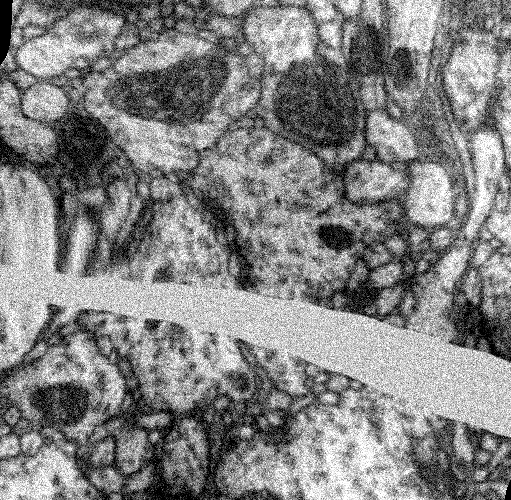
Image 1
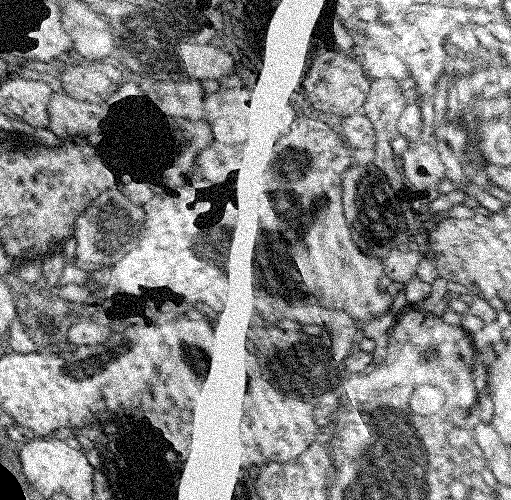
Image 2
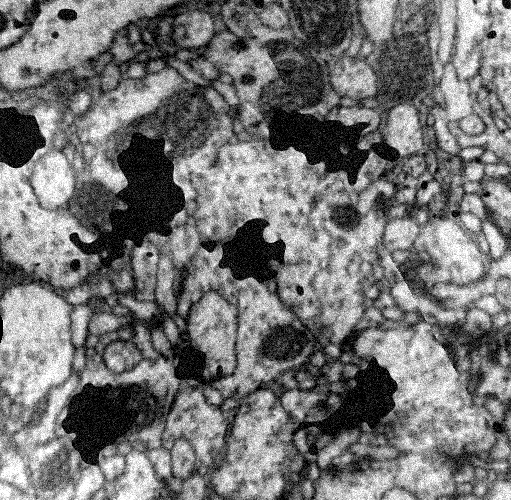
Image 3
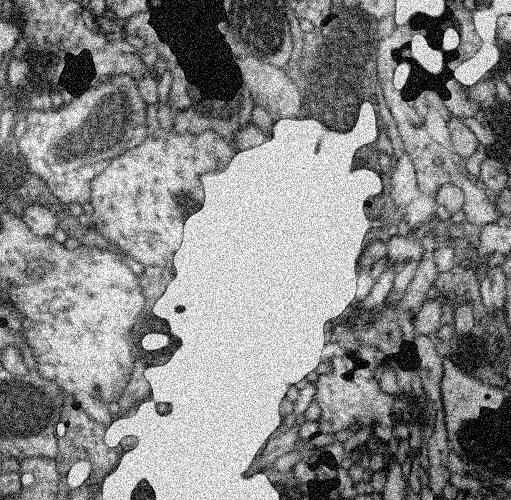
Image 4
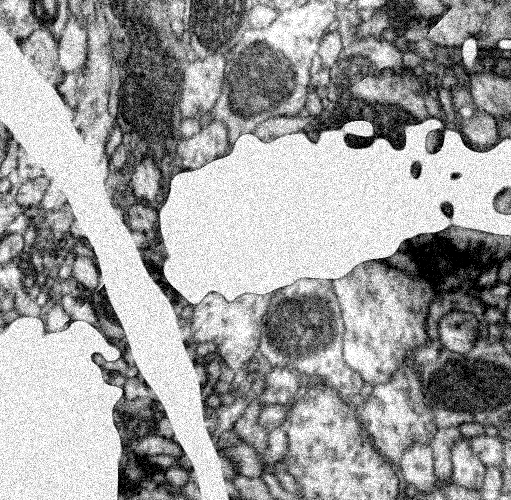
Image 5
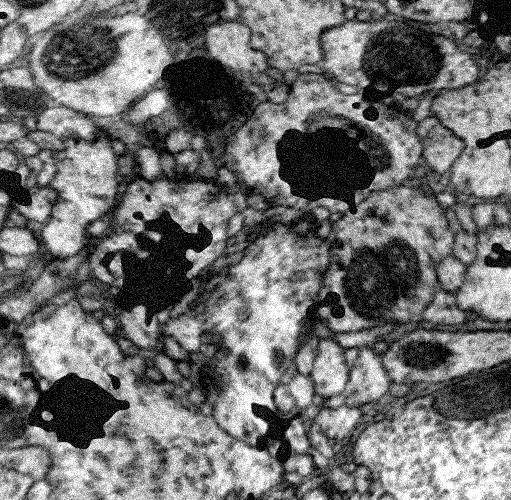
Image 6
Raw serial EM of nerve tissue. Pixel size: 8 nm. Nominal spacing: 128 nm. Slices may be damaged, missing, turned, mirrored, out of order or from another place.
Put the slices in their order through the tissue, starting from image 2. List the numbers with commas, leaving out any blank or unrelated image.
2, 4, 5, 3, 1, 6

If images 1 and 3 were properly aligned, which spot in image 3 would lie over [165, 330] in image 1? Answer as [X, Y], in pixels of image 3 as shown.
[219, 328]

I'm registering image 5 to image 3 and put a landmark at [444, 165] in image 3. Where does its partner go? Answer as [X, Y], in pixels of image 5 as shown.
[69, 230]

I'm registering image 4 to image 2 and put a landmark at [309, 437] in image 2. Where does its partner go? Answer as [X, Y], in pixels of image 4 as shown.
[108, 398]

